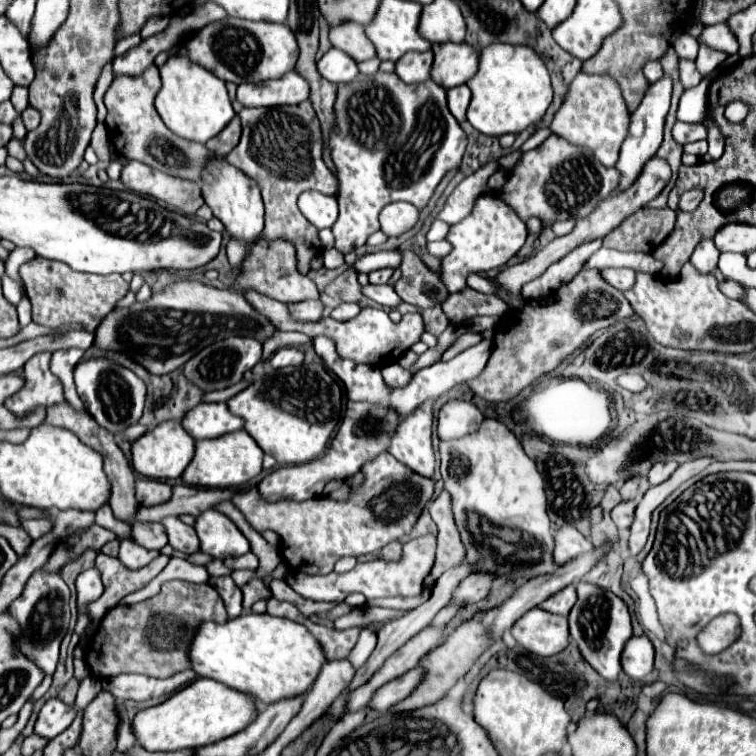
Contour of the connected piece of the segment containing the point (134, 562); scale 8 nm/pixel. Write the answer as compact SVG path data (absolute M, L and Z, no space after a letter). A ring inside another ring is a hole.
M120 539L120 553L118 559L128 567L128 569L138 569L148 565L154 557L158 557L158 551L150 551L140 547L138 543L130 539Z

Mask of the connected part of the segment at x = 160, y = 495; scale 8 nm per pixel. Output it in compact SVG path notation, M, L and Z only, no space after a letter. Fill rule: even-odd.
M148 477L136 479L136 499L142 505L154 505L154 503L164 503L172 493L172 485Z

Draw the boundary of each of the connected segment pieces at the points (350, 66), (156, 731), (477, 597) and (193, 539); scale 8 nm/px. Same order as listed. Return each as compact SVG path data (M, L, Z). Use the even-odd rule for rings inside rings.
M332 47L320 61L318 61L318 71L324 79L330 83L350 83L358 75L358 65L356 61L350 59L344 51Z
M196 677L192 683L176 691L164 703L140 711L132 727L138 733L138 741L148 751L178 751L196 749L216 743L230 735L236 735L252 723L258 715L256 697L238 689L232 689L220 681Z
M474 573L468 575L458 589L452 593L452 599L448 605L462 605L462 603L478 603L488 595L488 589L492 585L494 577L488 573Z
M164 517L160 523L164 525L164 531L168 535L168 543L176 551L184 551L188 555L198 551L198 537L196 537L194 527L184 525L178 517Z

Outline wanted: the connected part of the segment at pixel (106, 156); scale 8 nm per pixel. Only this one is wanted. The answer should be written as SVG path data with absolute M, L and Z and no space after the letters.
M97 123L92 132L90 146L94 147L100 161L110 161L112 159L112 145L109 141L108 128L105 123Z

